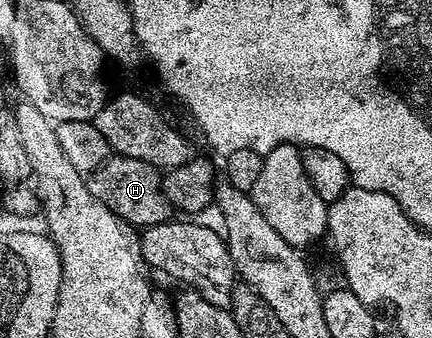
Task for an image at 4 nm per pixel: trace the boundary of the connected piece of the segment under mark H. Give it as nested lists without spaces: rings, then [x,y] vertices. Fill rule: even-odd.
[[[113,153],[107,162],[88,172],[87,182],[91,193],[99,201],[103,201],[107,209],[111,209],[134,227],[144,229],[170,222],[171,206],[164,195],[162,176],[162,172],[147,161],[135,161],[135,157]]]

